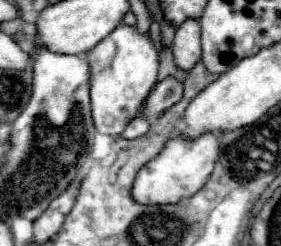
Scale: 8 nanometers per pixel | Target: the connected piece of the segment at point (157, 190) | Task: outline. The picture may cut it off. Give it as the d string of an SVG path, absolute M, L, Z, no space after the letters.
M204 134L192 142L182 138L172 138L166 142L164 150L150 160L136 176L132 186L132 198L138 204L178 204L182 198L196 194L208 180L218 158L218 136Z

